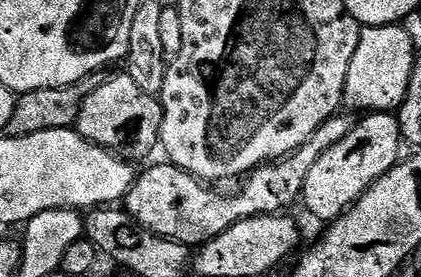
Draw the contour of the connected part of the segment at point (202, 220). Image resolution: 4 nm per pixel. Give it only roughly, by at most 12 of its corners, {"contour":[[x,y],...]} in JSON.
{"contour":[[333,115],[300,150],[252,170],[232,198],[179,166],[151,166],[125,209],[198,248],[241,220],[290,211],[309,168],[349,136]]}

